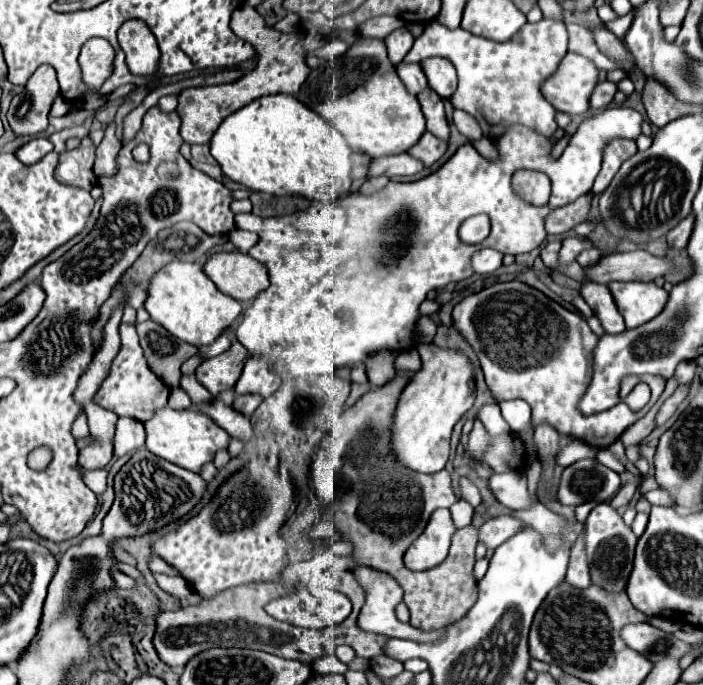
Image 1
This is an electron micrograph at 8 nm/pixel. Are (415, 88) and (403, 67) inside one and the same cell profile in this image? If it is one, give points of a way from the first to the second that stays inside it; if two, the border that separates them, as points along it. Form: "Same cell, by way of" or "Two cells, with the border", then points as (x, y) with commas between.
Same cell, by way of (411, 78)

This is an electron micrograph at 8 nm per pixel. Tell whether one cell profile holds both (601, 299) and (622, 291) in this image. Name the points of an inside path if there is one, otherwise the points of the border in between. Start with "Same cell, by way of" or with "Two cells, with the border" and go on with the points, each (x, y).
Two cells, with the border (608, 285), (614, 297), (614, 302), (622, 318), (624, 318), (627, 329)

